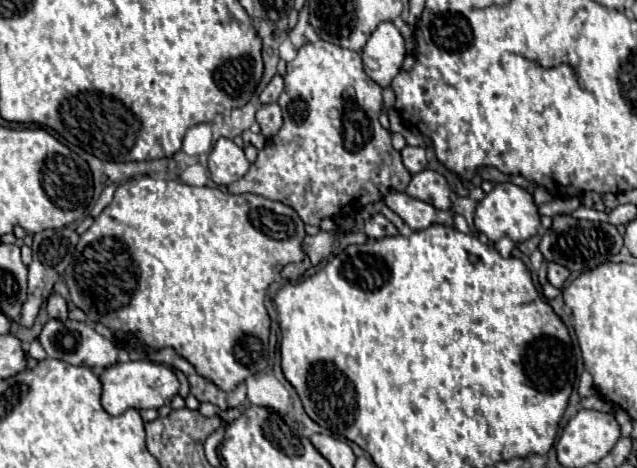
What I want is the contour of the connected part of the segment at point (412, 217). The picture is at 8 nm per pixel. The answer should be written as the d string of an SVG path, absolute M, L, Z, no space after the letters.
M388 192L384 202L390 210L394 210L412 230L422 230L432 224L452 226L452 214L446 210L438 210L432 204L426 204L418 198L406 196L406 192Z

